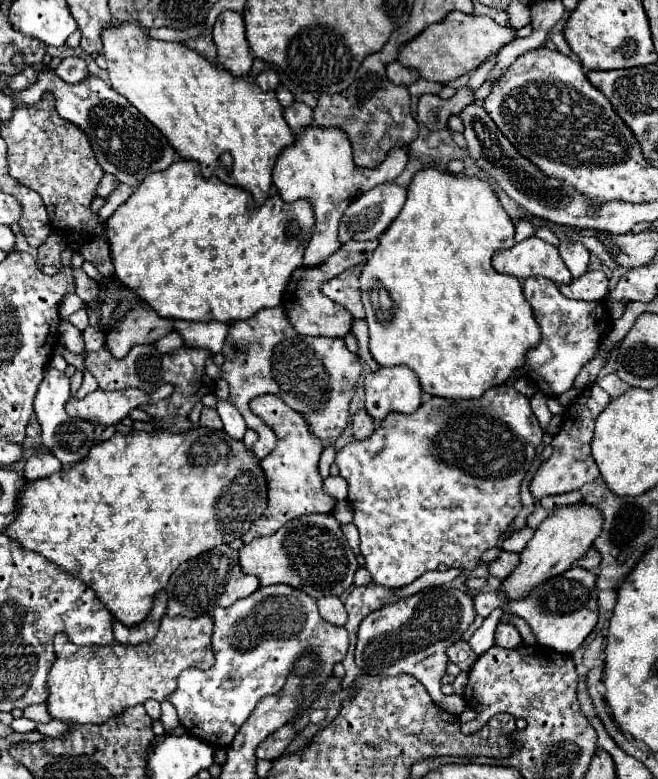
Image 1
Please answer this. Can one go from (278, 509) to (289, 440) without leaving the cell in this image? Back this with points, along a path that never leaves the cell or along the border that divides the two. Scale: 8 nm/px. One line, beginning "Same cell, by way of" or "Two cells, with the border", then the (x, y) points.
Same cell, by way of (302, 494)

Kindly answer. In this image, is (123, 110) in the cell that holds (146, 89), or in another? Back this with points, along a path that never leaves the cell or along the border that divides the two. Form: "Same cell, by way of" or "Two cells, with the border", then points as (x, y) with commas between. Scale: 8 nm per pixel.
Two cells, with the border (109, 82), (110, 86), (119, 95), (130, 101), (141, 112), (141, 115), (144, 115), (150, 121), (150, 124), (159, 129), (168, 139), (169, 143)

